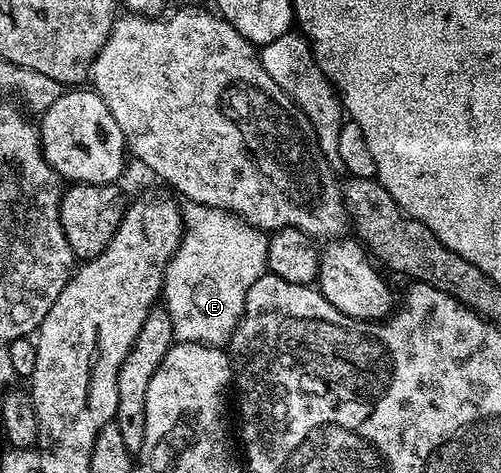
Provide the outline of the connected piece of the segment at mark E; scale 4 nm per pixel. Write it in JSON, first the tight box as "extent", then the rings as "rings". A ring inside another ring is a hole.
{"extent":[162,202,268,347],"rings":[[[188,202],[183,207],[184,234],[180,238],[174,256],[168,262],[164,273],[162,302],[166,307],[172,337],[176,342],[197,342],[203,346],[223,347],[231,342],[232,334],[240,323],[246,304],[246,292],[268,269],[268,234],[248,225],[243,218],[203,206],[197,202]]]}

